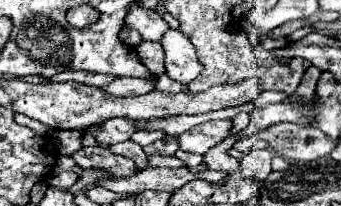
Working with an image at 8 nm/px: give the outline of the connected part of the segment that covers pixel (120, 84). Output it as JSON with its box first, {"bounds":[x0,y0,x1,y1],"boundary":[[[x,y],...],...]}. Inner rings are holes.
{"bounds":[104,77,156,97],"boundary":[[[118,77],[118,79],[114,79],[110,85],[106,85],[104,89],[116,93],[116,97],[120,97],[120,95],[126,95],[126,97],[142,95],[142,93],[148,93],[148,91],[154,91],[154,89],[156,89],[156,77],[150,77],[150,79]]]}

